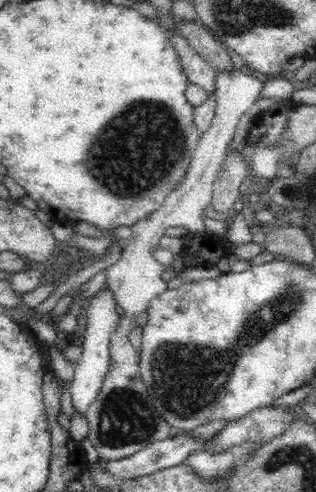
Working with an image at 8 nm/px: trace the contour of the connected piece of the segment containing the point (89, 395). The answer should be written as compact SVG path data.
M108 290L98 294L92 302L86 301L83 310L88 310L88 326L86 326L86 334L84 334L86 338L84 338L84 344L81 344L84 354L81 354L77 360L72 381L67 384L67 387L70 391L73 411L80 417L84 417L87 423L88 409L99 395L109 369L110 334L118 324L118 312L116 312L116 300L112 298L112 292L108 292Z

